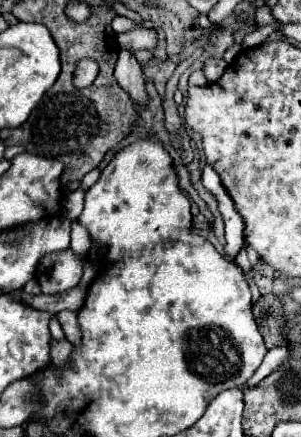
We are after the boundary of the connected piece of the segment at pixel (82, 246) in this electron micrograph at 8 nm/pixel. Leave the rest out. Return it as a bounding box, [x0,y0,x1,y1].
[70,221,92,257]

